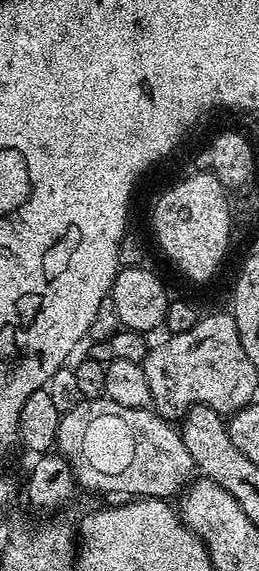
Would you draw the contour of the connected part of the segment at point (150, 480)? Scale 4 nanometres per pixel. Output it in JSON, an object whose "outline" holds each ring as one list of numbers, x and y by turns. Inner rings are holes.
{"outline":[[104,397,82,399,75,409,62,414,55,451,65,458,73,470,78,488,102,491,105,495,169,501,174,498,172,495,180,496,195,475,191,453,187,453,187,445,183,445,180,430,172,422,161,418,152,409,127,409,127,405,115,405,115,401]]}

